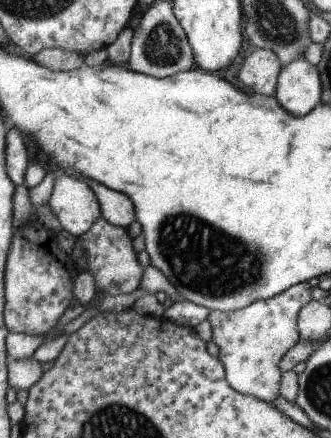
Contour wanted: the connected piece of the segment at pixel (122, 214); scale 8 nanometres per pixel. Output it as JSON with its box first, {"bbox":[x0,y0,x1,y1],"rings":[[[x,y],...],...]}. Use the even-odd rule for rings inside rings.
{"bbox":[78,176,135,229],"rings":[[[79,176],[78,179],[88,184],[100,200],[101,216],[114,226],[128,229],[128,226],[135,220],[135,208],[132,200],[124,194],[118,194],[118,192],[112,192],[112,190],[100,186],[96,180],[88,180],[82,176]]]}

